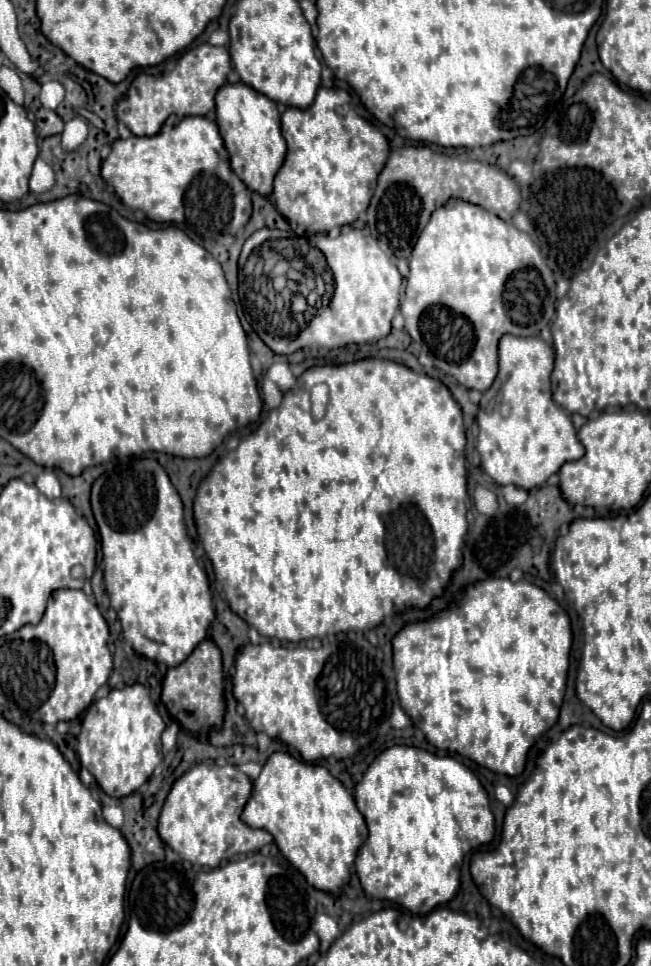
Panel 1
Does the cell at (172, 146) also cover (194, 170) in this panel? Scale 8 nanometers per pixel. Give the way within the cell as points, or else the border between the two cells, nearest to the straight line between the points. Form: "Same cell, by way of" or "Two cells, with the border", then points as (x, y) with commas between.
Same cell, by way of (183, 158)

